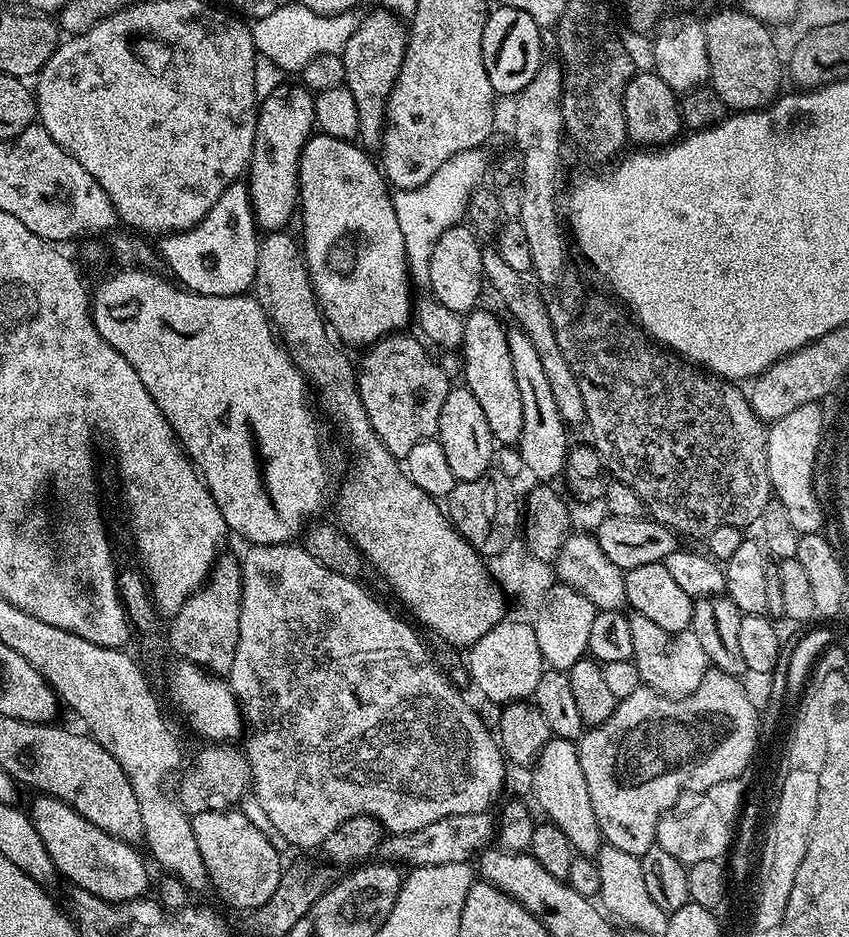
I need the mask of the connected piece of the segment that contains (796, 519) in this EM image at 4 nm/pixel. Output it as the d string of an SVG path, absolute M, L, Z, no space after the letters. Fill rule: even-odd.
M798 406L798 410L790 410L786 418L775 421L768 428L768 473L772 483L775 499L786 506L786 515L790 517L790 526L799 533L816 532L816 524L820 524L820 512L816 512L815 493L810 480L812 452L816 452L816 436L818 431L817 416L819 410L814 406L806 409Z

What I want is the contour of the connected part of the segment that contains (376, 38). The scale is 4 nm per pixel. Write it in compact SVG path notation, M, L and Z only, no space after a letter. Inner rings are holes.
M379 6L373 8L373 12L359 17L354 34L350 34L342 53L343 85L350 90L350 94L354 94L360 123L358 140L368 150L375 149L383 141L388 95L392 92L394 82L398 78L398 70L402 66L408 45L408 29L405 21L396 13L389 12L387 8Z

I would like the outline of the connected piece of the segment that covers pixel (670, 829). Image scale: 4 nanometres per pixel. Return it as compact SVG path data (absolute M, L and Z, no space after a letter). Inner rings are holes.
M707 791L686 792L679 796L672 806L660 815L656 826L655 847L666 850L666 854L674 854L678 862L697 864L720 860L723 852L729 851L734 840L734 832L728 829L728 820L716 800Z

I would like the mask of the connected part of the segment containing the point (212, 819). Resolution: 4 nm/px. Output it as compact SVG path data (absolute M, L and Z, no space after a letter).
M240 810L197 812L191 817L192 829L211 887L216 887L217 894L230 907L255 910L278 890L282 875L280 852L268 841L269 833L263 827L260 829L246 813L236 811Z

